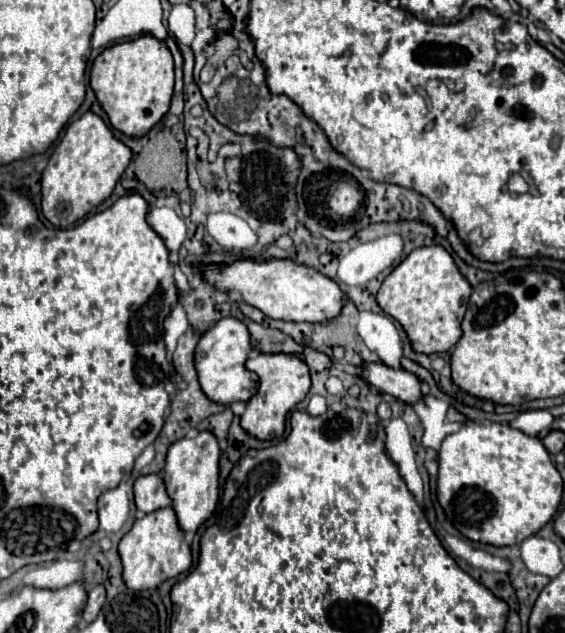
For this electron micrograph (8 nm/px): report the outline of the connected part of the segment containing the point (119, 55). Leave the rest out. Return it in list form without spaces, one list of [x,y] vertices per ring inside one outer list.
[[[154,36],[120,42],[96,56],[90,70],[90,86],[114,128],[128,136],[144,136],[170,108],[174,88],[174,62],[166,42]]]

